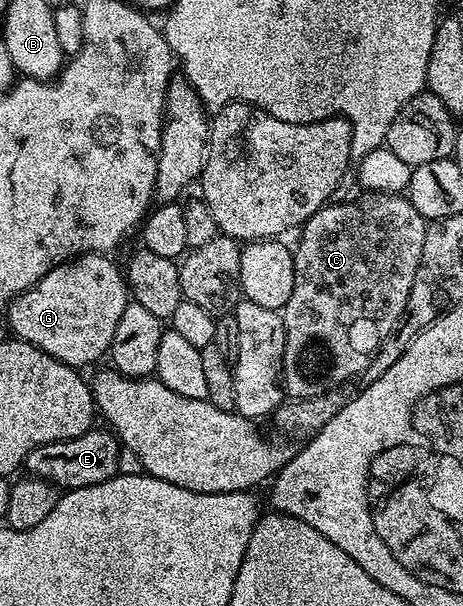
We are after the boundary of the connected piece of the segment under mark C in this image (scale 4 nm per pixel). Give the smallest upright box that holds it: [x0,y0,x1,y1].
[282,191,428,399]

